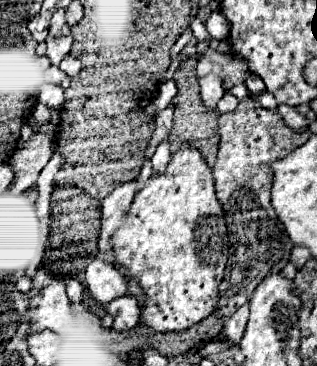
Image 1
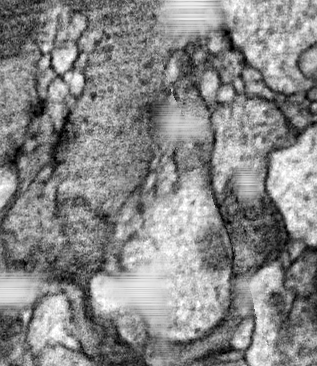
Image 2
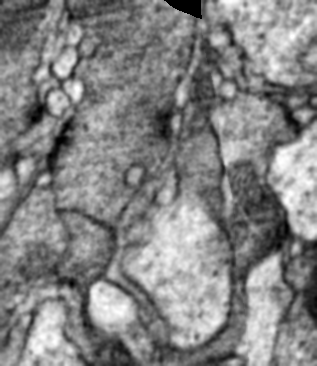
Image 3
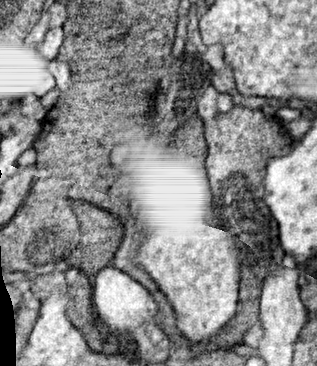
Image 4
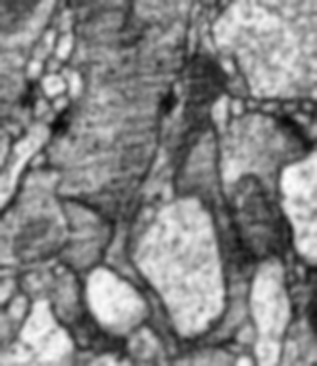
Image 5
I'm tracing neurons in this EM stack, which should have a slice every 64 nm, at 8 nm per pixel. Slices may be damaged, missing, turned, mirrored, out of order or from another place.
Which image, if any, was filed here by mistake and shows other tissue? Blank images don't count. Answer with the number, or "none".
none

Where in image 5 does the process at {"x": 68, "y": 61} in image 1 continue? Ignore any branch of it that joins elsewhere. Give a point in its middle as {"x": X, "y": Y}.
{"x": 76, "y": 83}

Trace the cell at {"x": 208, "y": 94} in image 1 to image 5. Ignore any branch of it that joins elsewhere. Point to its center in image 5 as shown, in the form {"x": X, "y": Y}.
{"x": 220, "y": 116}

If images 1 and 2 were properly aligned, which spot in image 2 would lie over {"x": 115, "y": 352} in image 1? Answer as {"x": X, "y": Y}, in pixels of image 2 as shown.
{"x": 119, "y": 362}

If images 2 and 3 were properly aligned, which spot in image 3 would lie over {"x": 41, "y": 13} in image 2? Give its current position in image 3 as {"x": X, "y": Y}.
{"x": 41, "y": 19}

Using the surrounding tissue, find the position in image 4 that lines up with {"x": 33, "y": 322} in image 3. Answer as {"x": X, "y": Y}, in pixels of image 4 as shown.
{"x": 41, "y": 310}

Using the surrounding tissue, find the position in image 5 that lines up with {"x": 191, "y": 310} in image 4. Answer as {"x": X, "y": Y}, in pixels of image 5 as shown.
{"x": 179, "y": 306}

